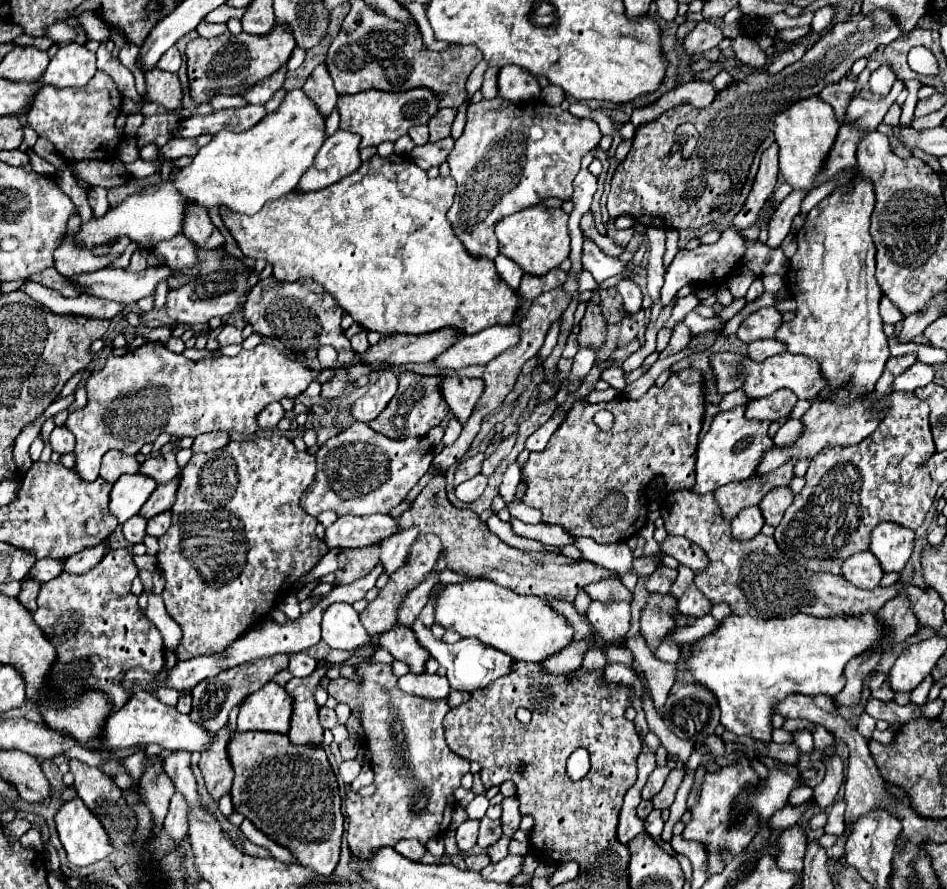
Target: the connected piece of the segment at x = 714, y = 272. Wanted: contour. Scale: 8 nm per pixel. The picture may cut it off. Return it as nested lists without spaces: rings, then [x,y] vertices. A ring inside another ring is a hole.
[[[726,229],[722,231],[722,237],[712,244],[701,244],[694,251],[686,251],[680,249],[678,255],[674,257],[672,265],[668,267],[665,282],[661,289],[661,301],[664,306],[671,303],[676,293],[692,283],[708,283],[708,285],[718,285],[724,283],[728,277],[734,275],[734,271],[742,265],[742,257],[746,251],[746,243],[744,239],[734,231],[734,229]]]

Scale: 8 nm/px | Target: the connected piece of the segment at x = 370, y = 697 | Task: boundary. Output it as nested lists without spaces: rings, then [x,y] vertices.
[[[372,671],[364,677],[362,685],[358,681],[350,681],[338,677],[330,681],[328,695],[336,701],[346,703],[352,711],[358,713],[360,725],[364,729],[362,743],[372,753],[372,771],[374,771],[374,785],[376,793],[367,797],[359,797],[355,792],[348,794],[345,804],[348,813],[348,845],[353,855],[360,859],[368,859],[372,852],[388,846],[394,847],[400,839],[418,839],[426,845],[426,841],[434,835],[440,835],[448,829],[452,811],[456,805],[454,789],[460,787],[462,775],[470,771],[470,763],[456,753],[452,753],[444,739],[442,719],[450,711],[446,699],[430,701],[422,697],[414,697],[404,693],[398,687],[398,677],[392,671]]]

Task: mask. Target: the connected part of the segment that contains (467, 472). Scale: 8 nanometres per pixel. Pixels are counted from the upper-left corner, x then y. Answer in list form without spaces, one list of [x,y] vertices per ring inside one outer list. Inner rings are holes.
[[[484,453],[462,459],[456,467],[456,473],[454,473],[454,485],[460,485],[460,483],[472,479],[474,475],[478,475],[480,467],[482,467],[482,461],[484,461]]]

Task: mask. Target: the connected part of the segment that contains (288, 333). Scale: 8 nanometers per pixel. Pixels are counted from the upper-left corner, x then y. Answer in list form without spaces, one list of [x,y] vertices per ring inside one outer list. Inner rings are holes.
[[[264,279],[262,285],[254,285],[248,303],[244,307],[244,317],[252,325],[252,329],[264,337],[274,337],[286,345],[286,349],[298,359],[314,359],[320,345],[332,345],[338,351],[338,361],[350,363],[356,353],[344,345],[350,343],[344,337],[340,327],[342,321],[342,307],[336,303],[334,295],[324,291],[314,279],[298,279],[294,283],[280,283]],[[342,343],[342,347],[340,347]]]

